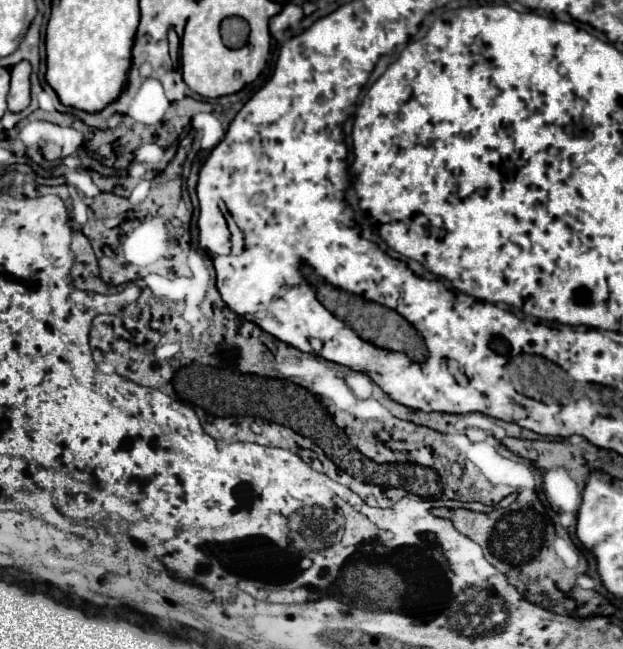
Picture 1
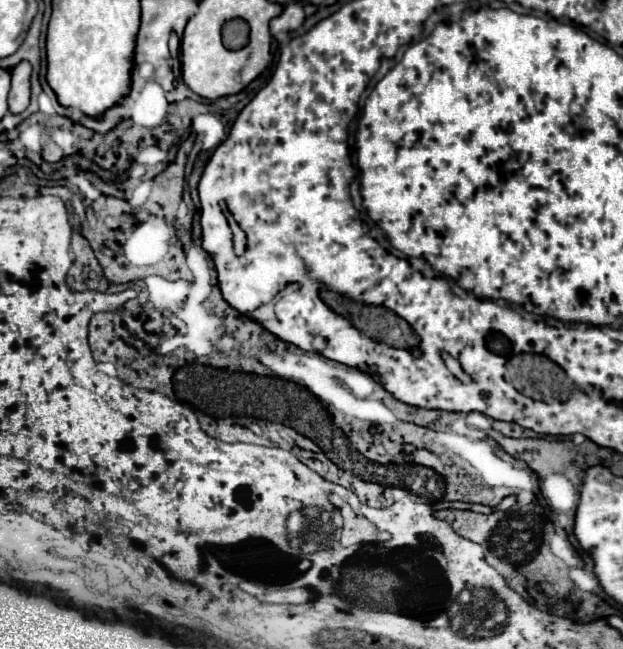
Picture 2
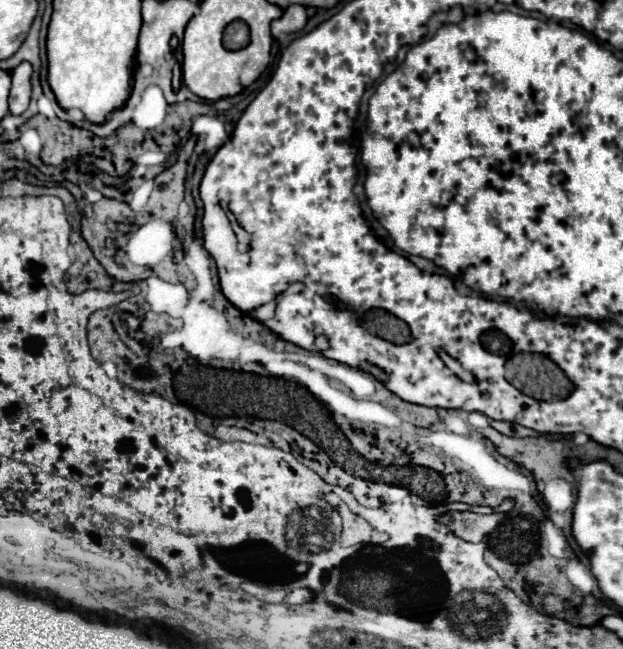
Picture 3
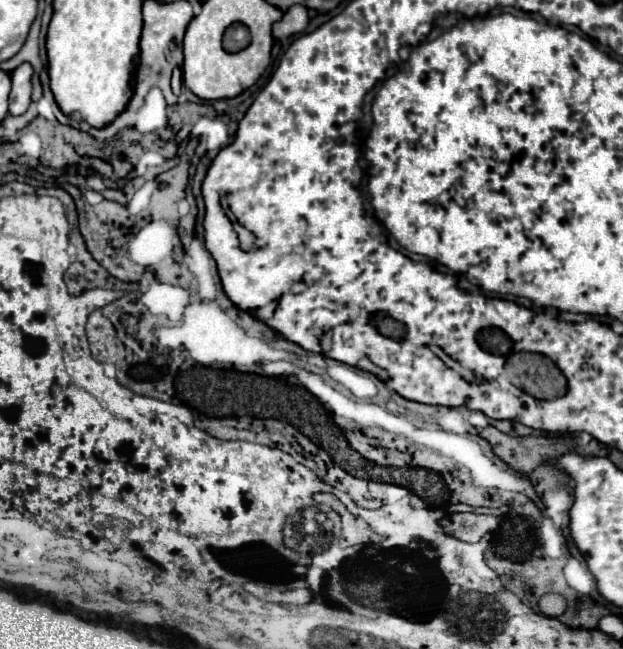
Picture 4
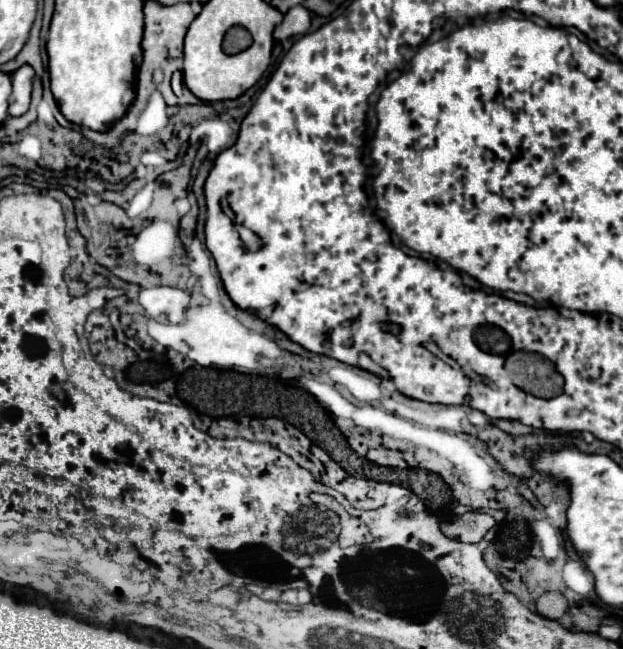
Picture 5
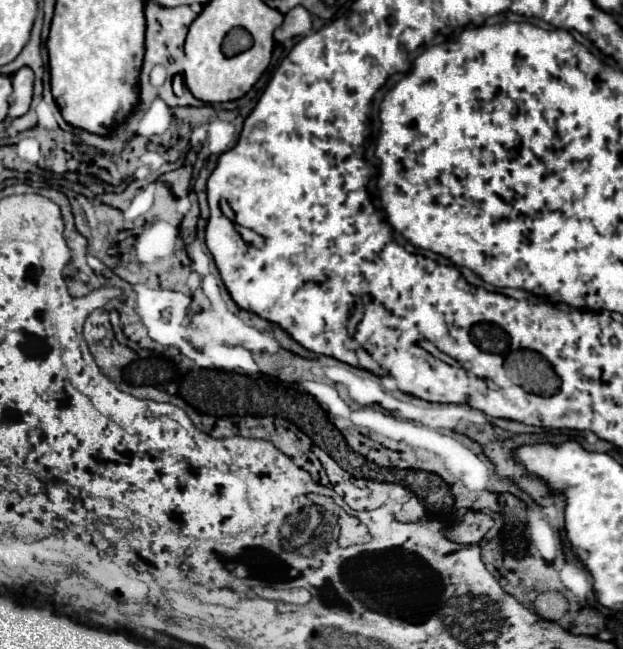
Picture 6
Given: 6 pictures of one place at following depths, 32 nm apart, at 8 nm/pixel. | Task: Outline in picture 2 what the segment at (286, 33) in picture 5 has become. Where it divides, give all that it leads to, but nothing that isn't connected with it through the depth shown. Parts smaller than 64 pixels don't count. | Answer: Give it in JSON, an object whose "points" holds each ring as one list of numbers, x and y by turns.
{"points":[[288,4,288,8,284,8,284,12,272,20,270,24,270,30,272,34,276,36,278,32,292,32,292,30,298,30,302,24,304,24,304,8,302,4]]}

